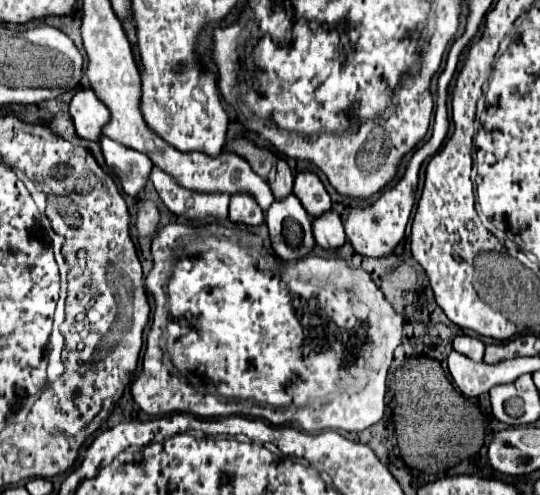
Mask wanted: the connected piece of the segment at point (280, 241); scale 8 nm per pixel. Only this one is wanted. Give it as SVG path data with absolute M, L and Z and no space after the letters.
M295 195L275 201L265 215L265 223L269 227L271 247L281 261L299 261L315 249L311 217Z

